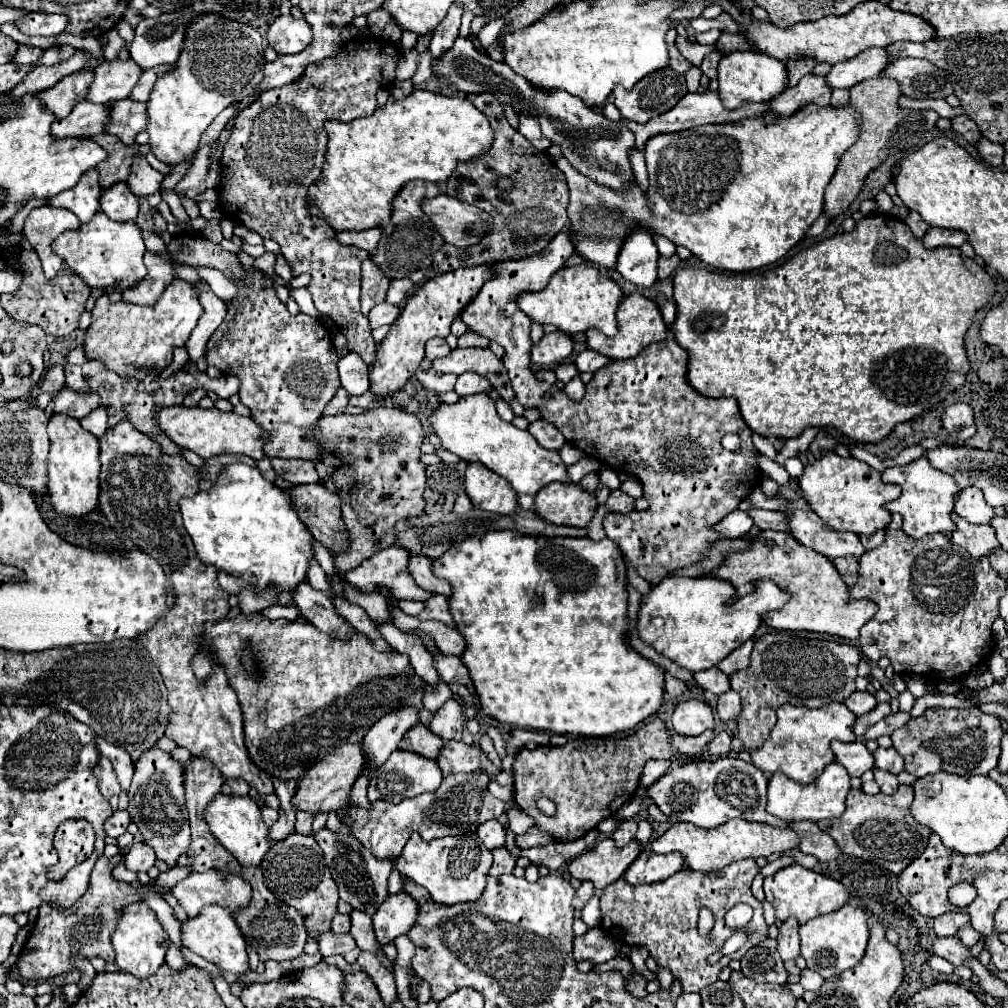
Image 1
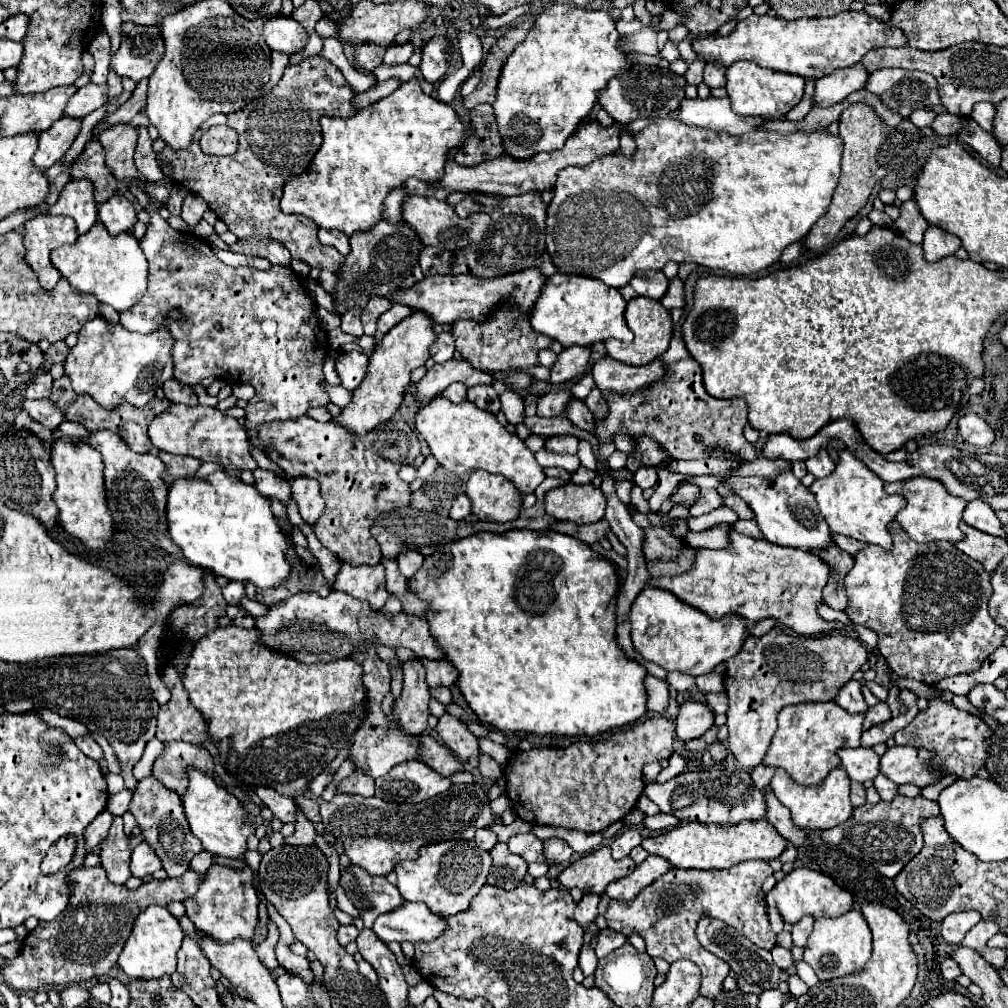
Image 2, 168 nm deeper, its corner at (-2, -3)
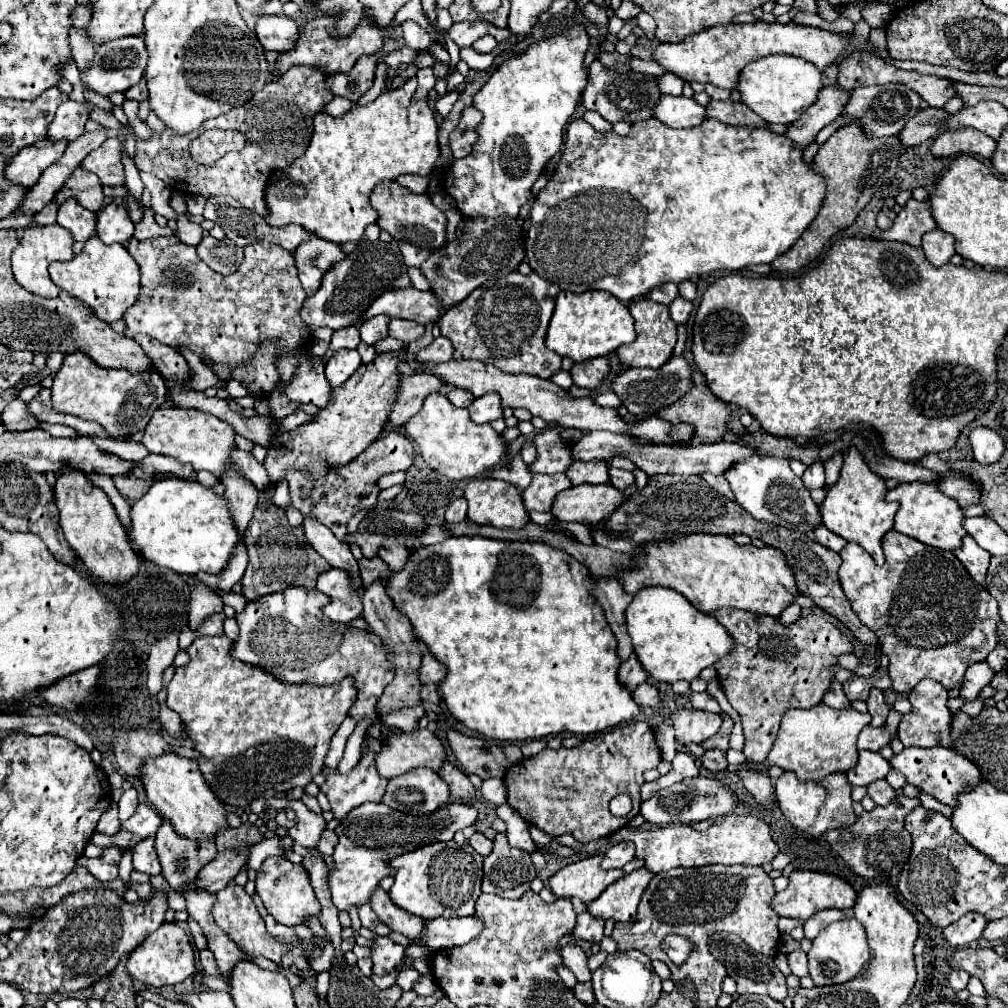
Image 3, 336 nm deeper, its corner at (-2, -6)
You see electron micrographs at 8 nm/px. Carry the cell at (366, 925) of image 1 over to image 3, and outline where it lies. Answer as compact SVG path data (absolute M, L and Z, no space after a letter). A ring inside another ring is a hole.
M374 937L372 939L372 973L374 975L386 975L390 973L404 957L404 947L394 943L390 937Z

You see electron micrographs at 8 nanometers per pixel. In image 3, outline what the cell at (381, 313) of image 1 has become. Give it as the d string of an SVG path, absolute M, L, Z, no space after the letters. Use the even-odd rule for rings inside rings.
M390 319L390 325L388 325L390 337L396 337L404 343L410 343L416 337L420 337L422 333L424 333L424 325L420 325L420 323L414 323L408 319Z

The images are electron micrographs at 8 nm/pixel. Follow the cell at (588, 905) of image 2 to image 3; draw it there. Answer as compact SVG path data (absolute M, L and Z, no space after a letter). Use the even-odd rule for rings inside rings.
M588 911L578 915L578 923L574 929L574 935L580 939L586 939L590 943L600 943L604 933L604 921L600 917L592 917Z

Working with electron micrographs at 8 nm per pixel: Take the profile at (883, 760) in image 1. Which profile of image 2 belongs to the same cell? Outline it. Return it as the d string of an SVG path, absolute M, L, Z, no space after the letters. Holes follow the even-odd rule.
M894 746L882 756L880 770L896 784L916 784L920 788L940 782L946 772L940 764L932 764L932 752L914 746Z

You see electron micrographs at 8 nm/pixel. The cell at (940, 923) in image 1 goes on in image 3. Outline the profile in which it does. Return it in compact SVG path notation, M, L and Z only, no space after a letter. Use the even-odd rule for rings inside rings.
M966 913L956 923L944 929L944 939L954 947L962 947L980 939L984 927L986 927L986 919L980 917L980 913Z

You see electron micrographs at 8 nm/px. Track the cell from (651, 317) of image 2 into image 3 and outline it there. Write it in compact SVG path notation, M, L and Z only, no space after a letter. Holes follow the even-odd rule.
M636 299L630 303L632 317L636 321L636 341L630 345L622 345L616 349L620 363L628 367L660 367L664 361L672 357L676 345L676 323L670 317L670 311L662 303L654 303L652 299Z

